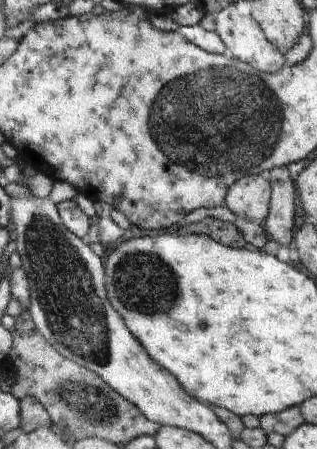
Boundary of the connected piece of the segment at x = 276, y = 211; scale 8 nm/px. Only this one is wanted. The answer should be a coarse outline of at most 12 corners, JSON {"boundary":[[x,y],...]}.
{"boundary":[[287,166],[267,172],[268,239],[294,241],[295,190]]}

